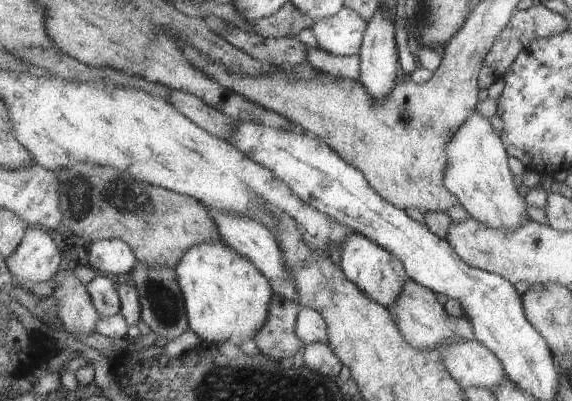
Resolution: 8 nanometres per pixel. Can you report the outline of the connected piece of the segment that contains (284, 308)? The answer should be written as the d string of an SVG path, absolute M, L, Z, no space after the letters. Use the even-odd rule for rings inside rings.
M274 296L265 326L253 339L261 353L279 361L293 358L302 350L302 346L305 347L296 332L301 310L298 303Z

